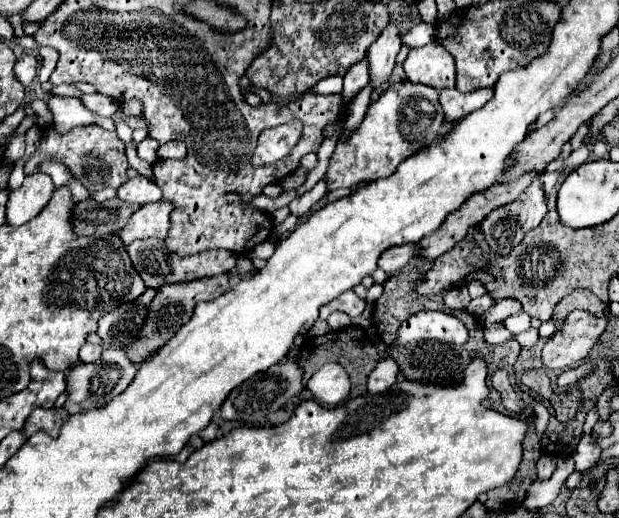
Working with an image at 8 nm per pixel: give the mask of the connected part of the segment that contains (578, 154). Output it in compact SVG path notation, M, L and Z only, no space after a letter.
M582 144L581 147L575 151L573 151L570 156L565 160L555 160L551 162L545 172L553 172L559 169L569 169L573 170L574 168L578 168L582 164L587 162L588 154L589 154L590 144Z

